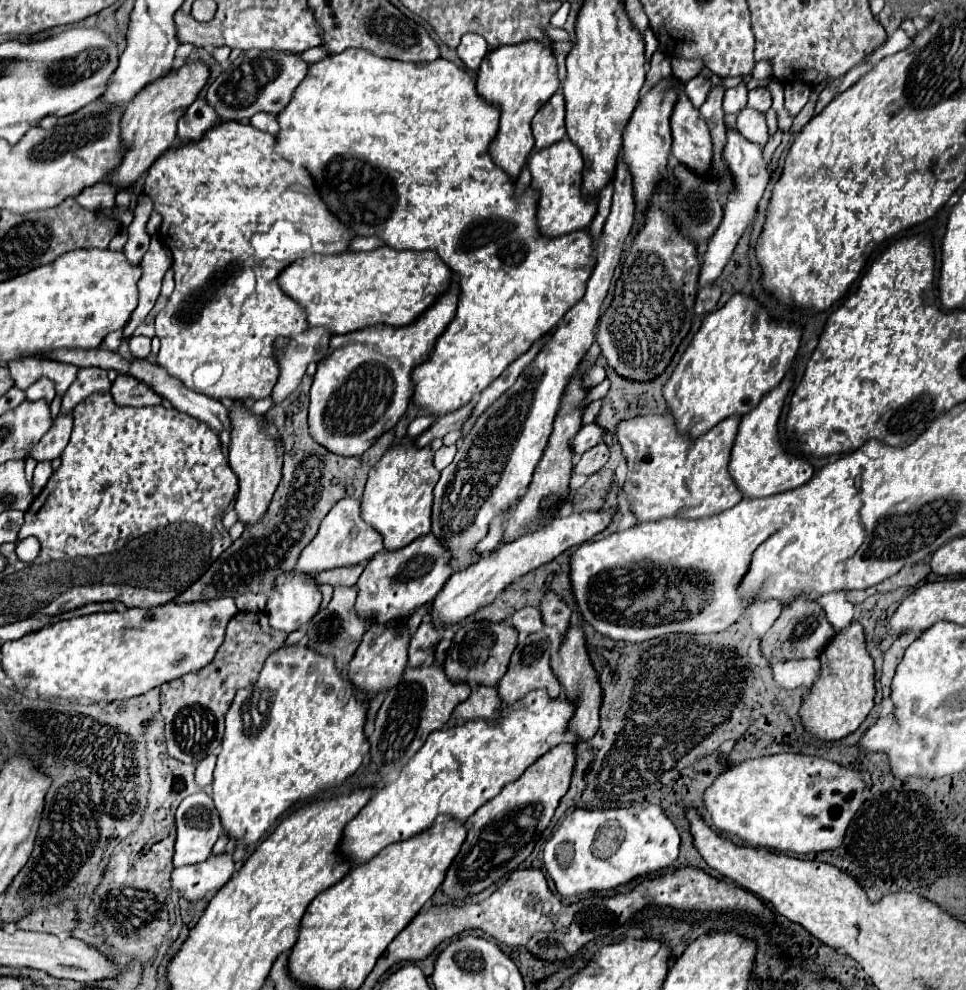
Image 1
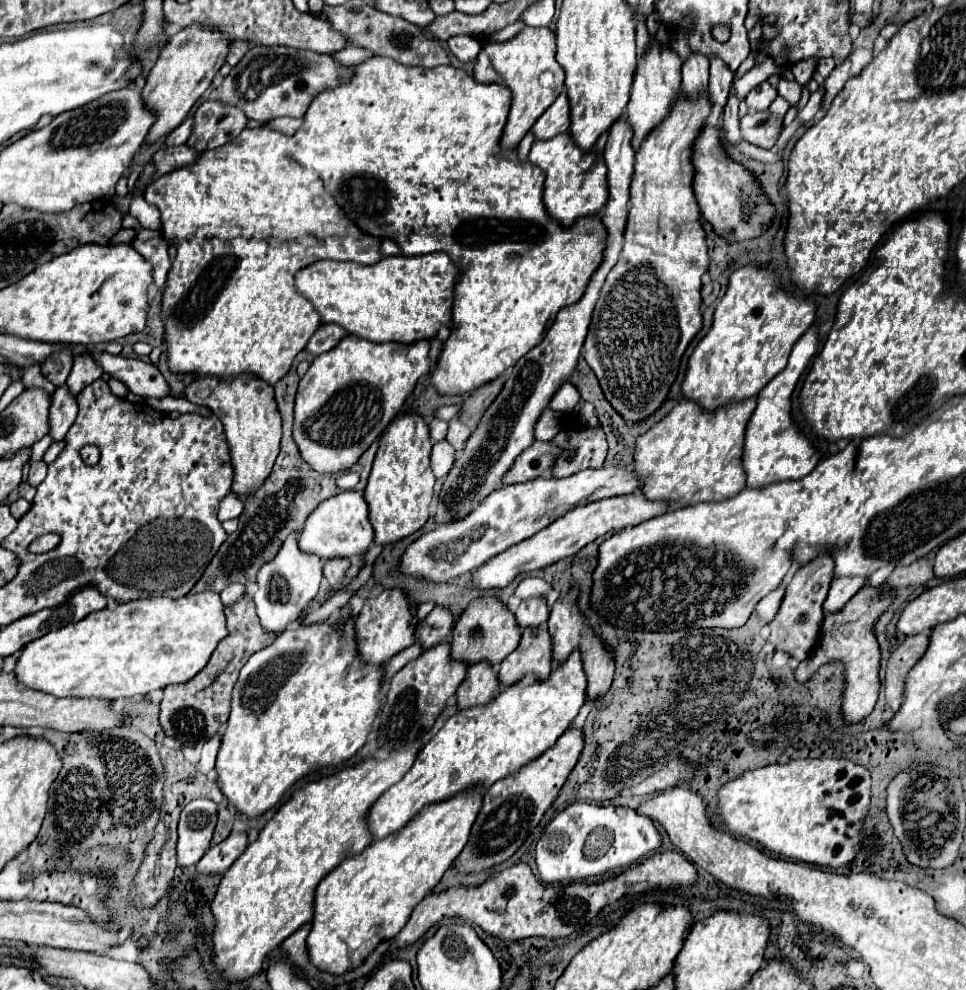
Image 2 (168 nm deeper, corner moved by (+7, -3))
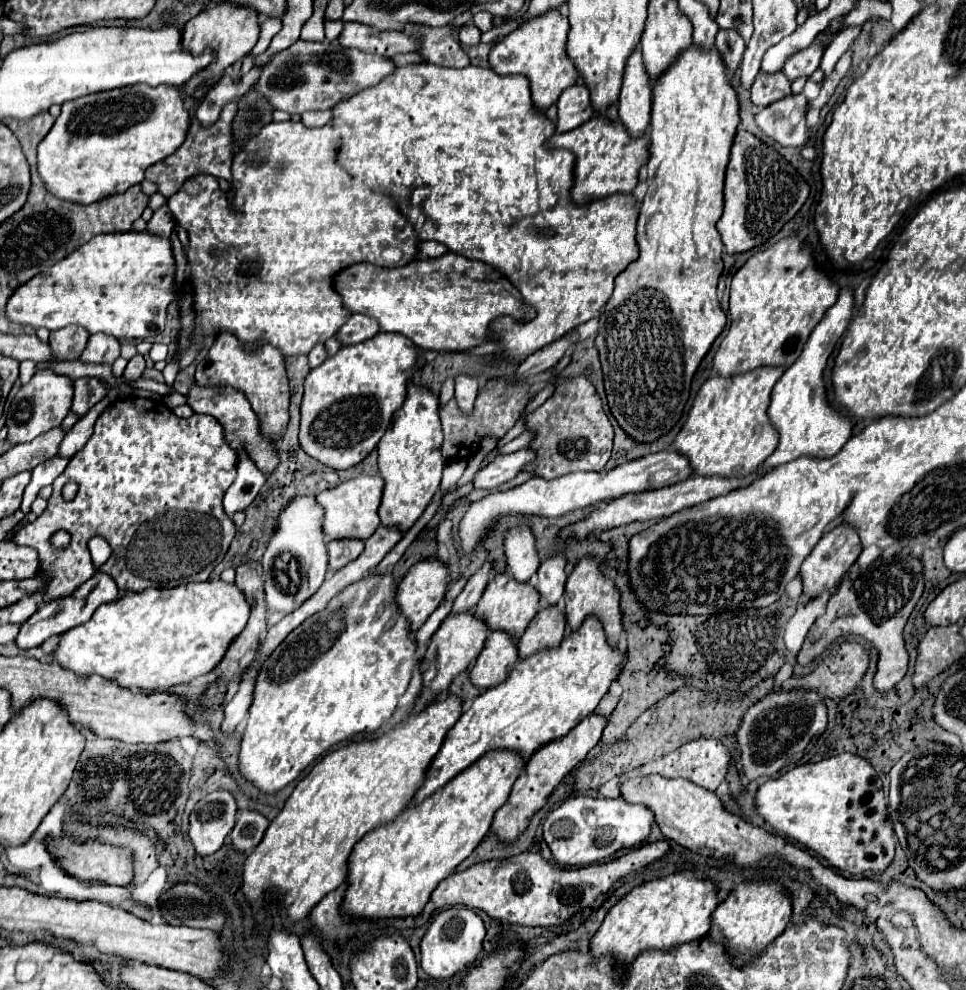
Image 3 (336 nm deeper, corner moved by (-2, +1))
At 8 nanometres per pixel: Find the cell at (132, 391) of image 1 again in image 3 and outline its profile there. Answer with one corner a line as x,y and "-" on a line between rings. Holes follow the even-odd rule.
135,355
125,367
125,373
123,373
125,381
137,381
141,377
143,369
145,369
145,359
141,355

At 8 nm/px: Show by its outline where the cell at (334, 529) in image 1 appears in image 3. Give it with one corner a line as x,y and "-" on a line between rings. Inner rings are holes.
359,475
351,481
343,481
333,489
327,489
317,495
317,503
325,511
323,519
323,533
327,535
329,541
337,539
361,539
365,541
369,535
375,533
375,529
381,525
379,523
379,503
381,503
381,493
383,493
383,479
379,475

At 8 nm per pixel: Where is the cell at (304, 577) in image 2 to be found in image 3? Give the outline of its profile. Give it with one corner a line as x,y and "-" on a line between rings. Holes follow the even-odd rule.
313,497
293,499
285,507
285,513
281,513
277,533
271,537
271,543
261,561
269,609
289,615
323,585
327,571
327,543
321,523
323,509

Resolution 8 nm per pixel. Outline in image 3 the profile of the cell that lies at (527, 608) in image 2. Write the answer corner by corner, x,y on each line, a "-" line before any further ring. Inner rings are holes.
557,555
539,565
537,577
535,577
535,589
541,597
541,603
551,607
557,605
563,597
565,589
565,557

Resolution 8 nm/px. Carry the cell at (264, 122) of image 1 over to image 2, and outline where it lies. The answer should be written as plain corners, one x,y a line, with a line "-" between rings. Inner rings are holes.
280,117
280,119
274,119
268,123
268,127
280,131
280,133
286,133
286,135
292,135
296,133
296,129
300,129
302,125
302,119
290,119
290,117

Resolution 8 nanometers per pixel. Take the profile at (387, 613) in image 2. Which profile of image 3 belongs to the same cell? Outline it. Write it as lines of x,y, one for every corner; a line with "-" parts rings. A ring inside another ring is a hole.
421,561
415,567
409,569
409,573
399,581
397,585
397,599
395,605
401,613
405,613
407,621
409,621
409,629
415,633
423,627
423,623
427,621
427,617
439,607
439,603
443,601
443,595
447,591
447,569
441,561

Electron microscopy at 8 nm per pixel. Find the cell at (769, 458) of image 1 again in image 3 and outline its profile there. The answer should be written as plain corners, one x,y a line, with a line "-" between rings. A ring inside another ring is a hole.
841,289
835,305
825,311
825,317
813,329
809,341
803,347
801,357
775,383
767,415
769,415
771,425
779,433
779,445
763,463
765,469
775,469
779,465
799,459
801,455
815,457
815,459
829,459
851,437
849,417
839,415
827,403
825,385
823,385
823,369
825,369
827,359
833,353
837,341
841,339
841,335
847,329
847,325
851,321
851,313
853,313
853,293
849,289

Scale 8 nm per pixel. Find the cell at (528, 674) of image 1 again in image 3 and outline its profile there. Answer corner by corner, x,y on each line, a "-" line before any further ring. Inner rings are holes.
553,607
553,609
541,609
521,639
517,641
519,649
519,659
531,657
531,653
539,653
541,649
557,649
563,641
565,633
565,617
563,613

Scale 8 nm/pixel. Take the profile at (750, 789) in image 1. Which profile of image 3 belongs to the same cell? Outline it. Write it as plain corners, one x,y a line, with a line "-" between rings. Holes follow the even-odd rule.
841,753
819,763
803,763
777,779
765,781
755,793
755,809
771,827
829,859
829,865
853,875
859,875
867,869
883,871
895,855
895,839
893,829
889,829
887,799
881,779
863,757
853,753

